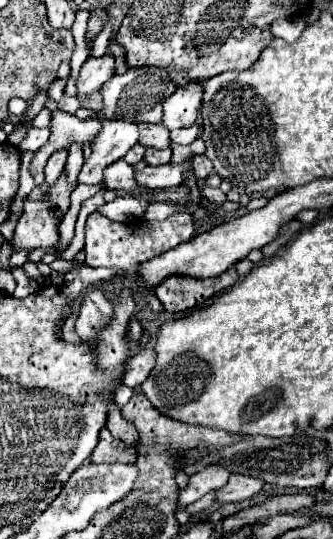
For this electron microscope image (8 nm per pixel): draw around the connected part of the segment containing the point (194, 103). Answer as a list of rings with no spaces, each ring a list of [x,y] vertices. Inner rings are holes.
[[[191,83],[189,87],[179,87],[169,99],[163,101],[163,125],[173,131],[181,127],[191,127],[199,115],[203,97],[203,85]]]

